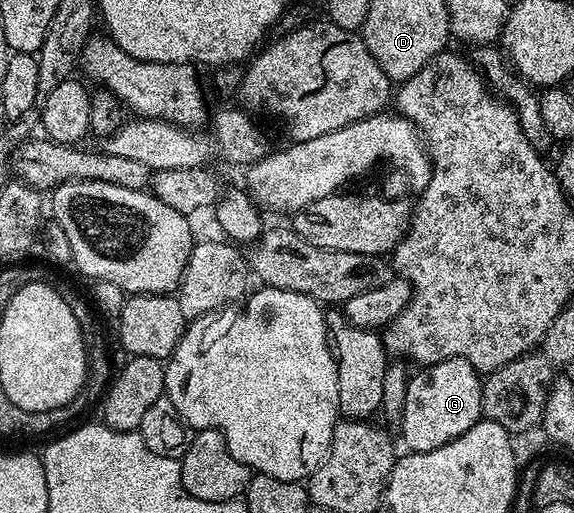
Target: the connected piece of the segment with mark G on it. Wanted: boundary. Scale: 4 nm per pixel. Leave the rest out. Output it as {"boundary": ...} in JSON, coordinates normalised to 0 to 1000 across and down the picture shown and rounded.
{"boundary":[[[784,698],[768,702],[753,713],[739,713],[725,719],[709,739],[709,762],[706,764],[706,803],[702,817],[692,827],[692,838],[702,844],[702,862],[707,875],[720,885],[733,881],[754,881],[754,873],[768,873],[796,850],[817,842],[828,823],[841,815],[841,737],[836,723],[817,710],[808,698]]]}

